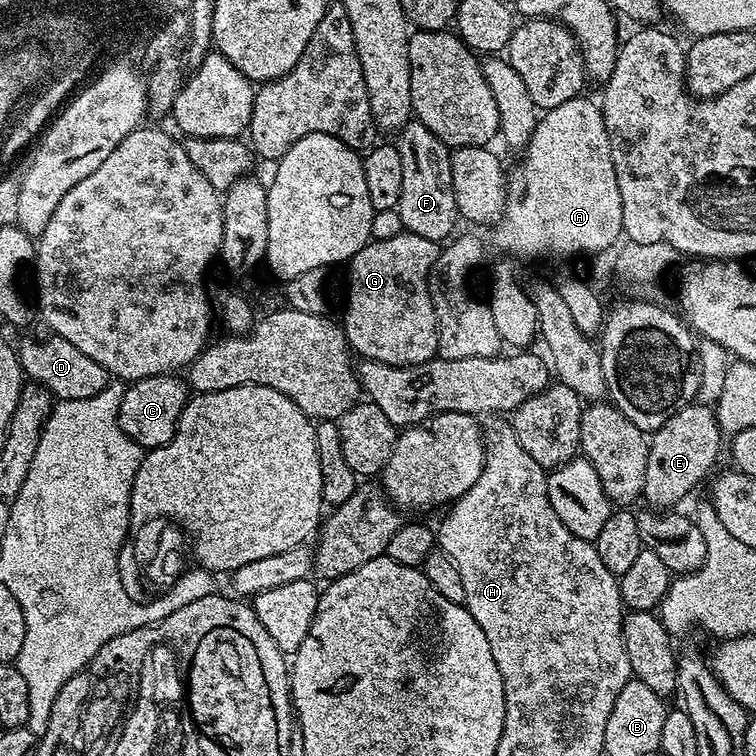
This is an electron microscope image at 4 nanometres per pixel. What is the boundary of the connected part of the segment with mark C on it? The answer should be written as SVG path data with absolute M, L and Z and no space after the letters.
M165 374L133 380L121 391L116 424L141 449L160 448L176 433L180 415L190 399L190 389L179 375Z

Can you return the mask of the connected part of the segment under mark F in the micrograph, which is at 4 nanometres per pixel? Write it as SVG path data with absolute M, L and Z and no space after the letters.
M415 118L409 119L399 129L399 136L398 147L402 154L402 198L399 209L404 227L422 238L447 241L457 231L455 228L458 221L454 182L450 174L452 152L449 145L442 143L425 124Z

